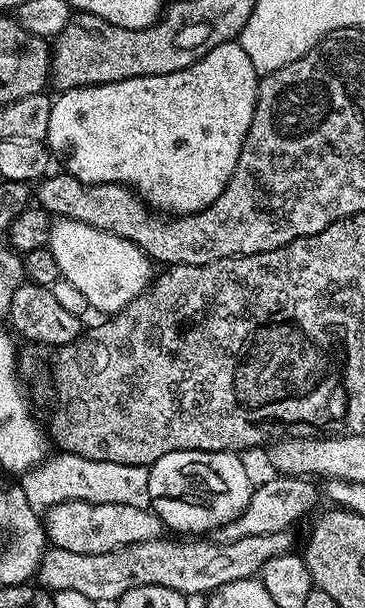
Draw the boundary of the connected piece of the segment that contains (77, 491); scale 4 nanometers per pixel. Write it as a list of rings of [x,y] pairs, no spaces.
[[[56,453],[41,464],[21,474],[18,484],[24,491],[28,505],[39,513],[62,502],[82,501],[96,503],[124,503],[147,509],[149,468],[142,465],[108,463],[107,460],[84,459],[75,453]]]

